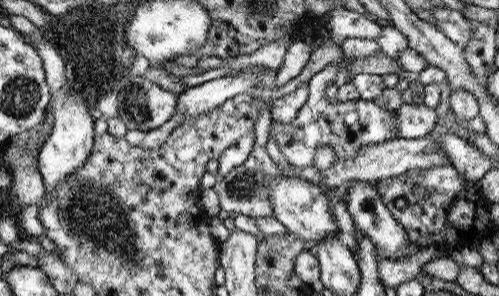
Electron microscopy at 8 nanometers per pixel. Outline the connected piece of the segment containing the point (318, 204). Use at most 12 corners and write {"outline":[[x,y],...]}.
{"outline":[[297,177],[267,187],[272,216],[310,251],[339,234],[324,193]]}

